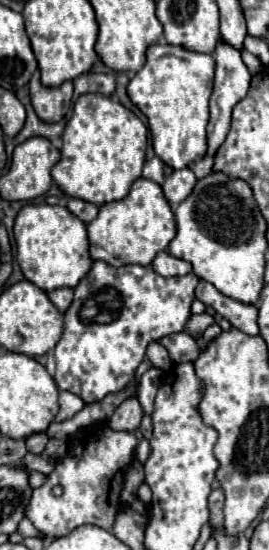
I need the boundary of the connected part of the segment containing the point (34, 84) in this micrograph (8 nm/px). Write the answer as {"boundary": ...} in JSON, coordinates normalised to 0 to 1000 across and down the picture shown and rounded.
{"boundary":[[[130,129],[108,147],[108,169],[138,213],[167,224],[227,220],[264,189],[271,164],[271,151],[260,147],[208,162],[175,162],[145,147],[145,129]]]}

